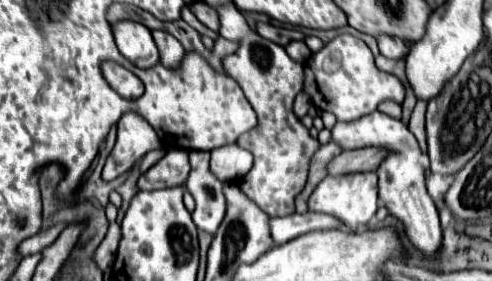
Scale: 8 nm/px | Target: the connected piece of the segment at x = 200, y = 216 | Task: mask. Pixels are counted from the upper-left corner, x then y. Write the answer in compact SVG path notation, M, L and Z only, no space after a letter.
M192 151L190 153L190 165L192 165L192 171L186 179L186 189L190 191L190 195L194 197L196 201L196 209L192 213L192 219L196 223L198 229L206 231L206 233L216 233L218 231L218 225L222 223L222 217L226 215L226 197L222 193L222 181L216 179L210 169L208 169L208 159L204 159L202 155L210 155L210 153L202 153L202 151Z

